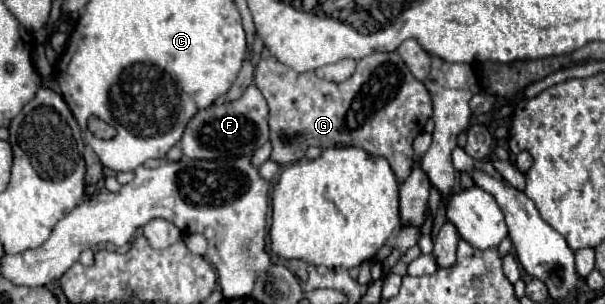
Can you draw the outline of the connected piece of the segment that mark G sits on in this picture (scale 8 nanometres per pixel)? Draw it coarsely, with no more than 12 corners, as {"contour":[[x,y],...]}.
{"contour":[[397,52],[339,84],[269,56],[269,160],[309,146],[385,158],[399,184],[433,112]]}

